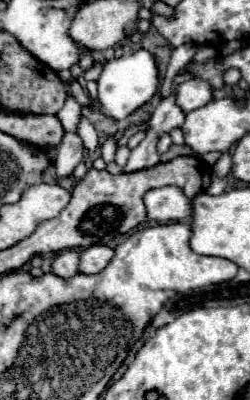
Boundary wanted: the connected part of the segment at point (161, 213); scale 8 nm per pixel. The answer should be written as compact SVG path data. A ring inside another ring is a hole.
M160 187L144 195L148 217L158 223L168 221L190 221L192 219L192 197L184 195L180 187Z

